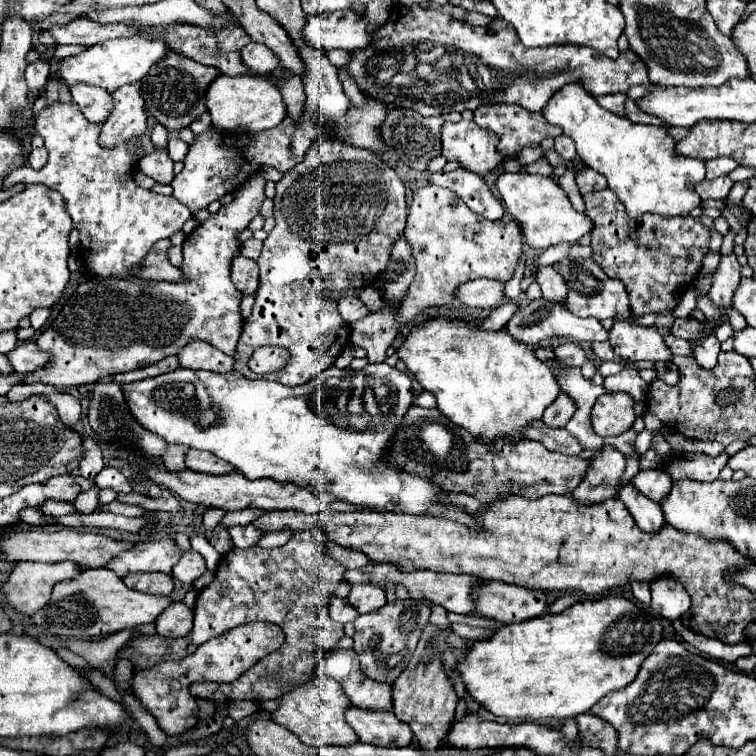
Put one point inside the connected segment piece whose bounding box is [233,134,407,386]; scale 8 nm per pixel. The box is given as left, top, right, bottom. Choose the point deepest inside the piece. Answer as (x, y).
(337, 214)

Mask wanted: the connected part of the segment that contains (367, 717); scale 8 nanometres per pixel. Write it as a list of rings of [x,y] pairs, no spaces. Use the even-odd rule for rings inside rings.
[[[349,708],[345,720],[357,732],[359,740],[373,746],[409,746],[413,732],[405,722],[399,722],[393,712],[371,712],[363,708]]]

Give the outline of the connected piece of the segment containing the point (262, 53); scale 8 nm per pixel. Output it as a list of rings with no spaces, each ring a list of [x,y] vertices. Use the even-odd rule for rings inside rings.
[[[249,42],[243,50],[241,50],[241,58],[243,62],[253,70],[253,72],[273,72],[275,68],[279,68],[281,60],[277,60],[277,56],[265,48],[263,44],[257,44],[257,42]]]

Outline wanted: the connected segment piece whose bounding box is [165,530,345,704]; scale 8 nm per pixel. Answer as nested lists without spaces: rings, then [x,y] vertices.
[[[311,530],[295,532],[281,548],[233,548],[221,558],[215,570],[215,580],[197,594],[197,602],[193,606],[195,626],[189,636],[165,640],[169,644],[165,660],[181,660],[193,654],[203,642],[241,624],[277,624],[285,632],[285,642],[279,650],[257,662],[253,670],[255,678],[247,678],[247,682],[243,682],[241,676],[241,682],[235,680],[231,684],[215,684],[217,688],[211,688],[213,698],[203,698],[219,704],[227,704],[231,700],[277,700],[285,688],[311,680],[319,664],[317,658],[335,650],[337,642],[343,638],[343,626],[329,618],[329,598],[335,594],[337,584],[343,582],[343,574],[345,566],[319,550]]]

